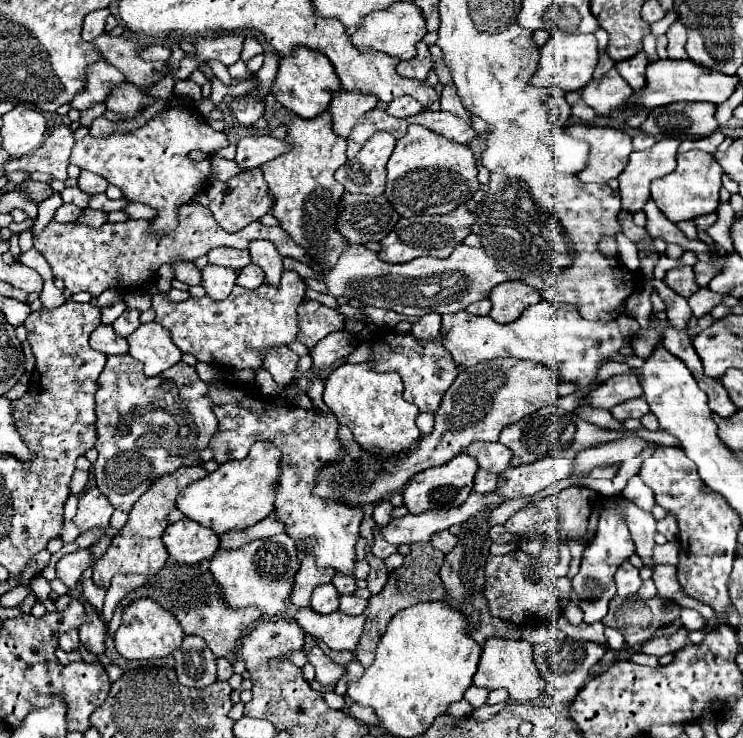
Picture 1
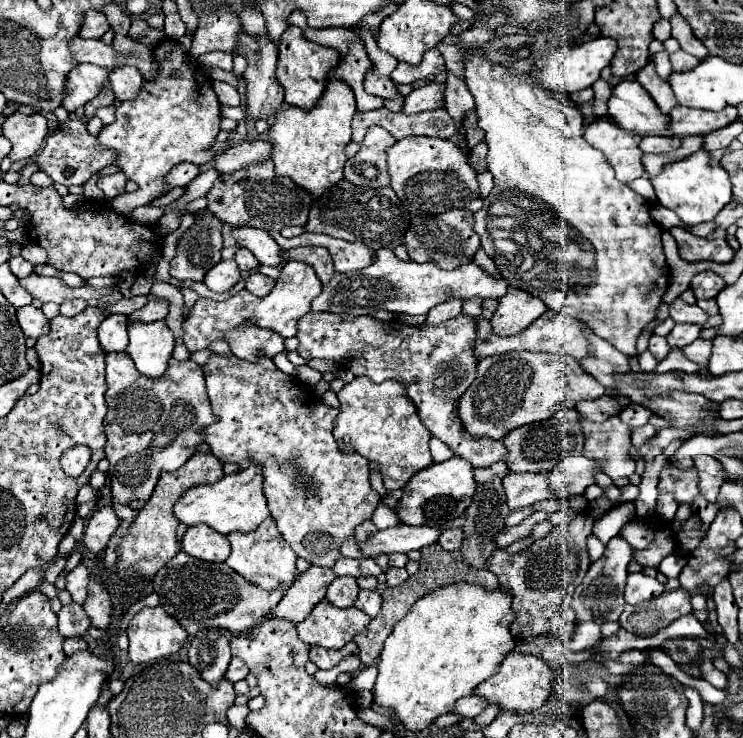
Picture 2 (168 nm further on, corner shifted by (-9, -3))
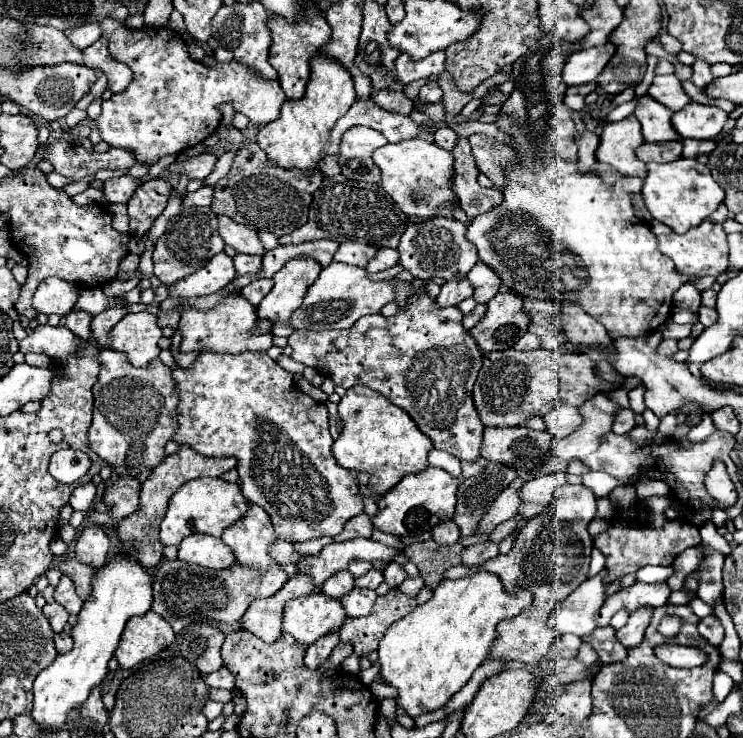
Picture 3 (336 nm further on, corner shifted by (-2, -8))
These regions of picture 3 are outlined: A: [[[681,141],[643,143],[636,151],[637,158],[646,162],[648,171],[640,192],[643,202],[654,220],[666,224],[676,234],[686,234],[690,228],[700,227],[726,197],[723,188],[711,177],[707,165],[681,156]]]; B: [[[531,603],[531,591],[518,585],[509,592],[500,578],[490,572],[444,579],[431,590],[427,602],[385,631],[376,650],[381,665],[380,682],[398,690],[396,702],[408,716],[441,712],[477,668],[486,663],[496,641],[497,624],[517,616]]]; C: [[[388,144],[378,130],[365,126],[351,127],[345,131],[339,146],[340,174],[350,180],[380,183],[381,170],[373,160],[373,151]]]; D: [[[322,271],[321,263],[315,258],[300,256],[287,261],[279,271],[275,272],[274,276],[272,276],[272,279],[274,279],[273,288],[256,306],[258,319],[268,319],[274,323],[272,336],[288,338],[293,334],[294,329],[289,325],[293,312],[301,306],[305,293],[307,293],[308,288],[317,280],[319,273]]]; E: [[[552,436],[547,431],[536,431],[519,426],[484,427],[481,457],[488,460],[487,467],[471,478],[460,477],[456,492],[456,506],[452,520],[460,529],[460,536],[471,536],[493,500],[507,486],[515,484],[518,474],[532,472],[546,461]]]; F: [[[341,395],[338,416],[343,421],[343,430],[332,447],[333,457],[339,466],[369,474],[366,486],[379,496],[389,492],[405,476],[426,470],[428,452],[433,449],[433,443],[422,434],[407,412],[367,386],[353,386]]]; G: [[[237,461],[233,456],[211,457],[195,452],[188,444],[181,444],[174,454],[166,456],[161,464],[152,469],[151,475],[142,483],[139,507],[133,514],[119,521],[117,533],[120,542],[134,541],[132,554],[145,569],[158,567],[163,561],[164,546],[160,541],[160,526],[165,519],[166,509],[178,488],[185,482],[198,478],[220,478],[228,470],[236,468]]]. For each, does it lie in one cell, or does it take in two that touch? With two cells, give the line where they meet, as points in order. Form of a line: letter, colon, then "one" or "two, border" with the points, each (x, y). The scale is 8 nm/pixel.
A: two, border (681, 157), (665, 162), (649, 160), (646, 163)
B: one
C: one
D: one
E: two, border (488, 461), (505, 463), (513, 467), (518, 473)
F: one
G: one

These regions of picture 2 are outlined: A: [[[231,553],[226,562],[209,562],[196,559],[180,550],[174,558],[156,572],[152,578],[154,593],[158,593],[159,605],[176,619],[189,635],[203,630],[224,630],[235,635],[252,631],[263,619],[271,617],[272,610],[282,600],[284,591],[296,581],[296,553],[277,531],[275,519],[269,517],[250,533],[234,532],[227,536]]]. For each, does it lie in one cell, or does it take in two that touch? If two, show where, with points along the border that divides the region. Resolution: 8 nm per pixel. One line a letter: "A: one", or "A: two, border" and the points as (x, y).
A: two, border (224, 562), (259, 588), (266, 590), (279, 588), (283, 591)

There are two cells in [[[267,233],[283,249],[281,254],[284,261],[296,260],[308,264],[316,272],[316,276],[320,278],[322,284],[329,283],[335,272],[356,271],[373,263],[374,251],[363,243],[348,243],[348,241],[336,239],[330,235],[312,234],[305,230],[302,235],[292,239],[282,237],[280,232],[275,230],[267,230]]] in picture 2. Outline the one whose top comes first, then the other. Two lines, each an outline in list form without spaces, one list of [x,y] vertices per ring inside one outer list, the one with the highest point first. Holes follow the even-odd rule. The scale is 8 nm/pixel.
[[[267,230],[268,235],[278,243],[284,251],[298,247],[321,246],[327,249],[334,264],[335,272],[360,270],[373,263],[374,251],[363,243],[348,243],[325,234],[312,234],[304,230],[302,235],[286,238],[280,232]]]
[[[321,246],[298,247],[282,250],[284,261],[296,260],[308,264],[316,272],[322,284],[329,283],[335,274],[334,264],[327,249]]]

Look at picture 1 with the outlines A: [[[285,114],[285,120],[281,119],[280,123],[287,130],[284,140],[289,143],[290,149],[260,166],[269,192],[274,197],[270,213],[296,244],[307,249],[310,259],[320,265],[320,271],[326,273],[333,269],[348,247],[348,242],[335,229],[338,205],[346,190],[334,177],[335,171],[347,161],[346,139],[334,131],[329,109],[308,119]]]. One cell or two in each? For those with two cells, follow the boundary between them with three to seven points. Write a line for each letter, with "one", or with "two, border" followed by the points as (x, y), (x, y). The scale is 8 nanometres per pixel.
A: one

